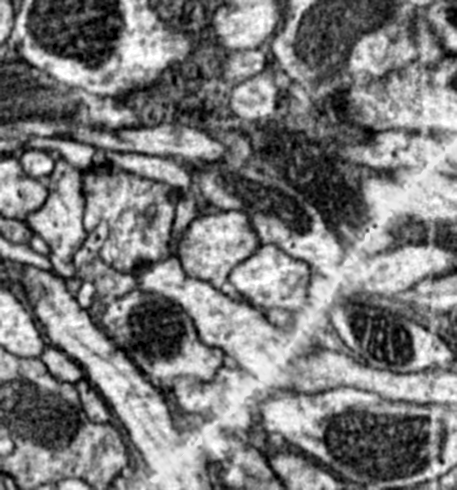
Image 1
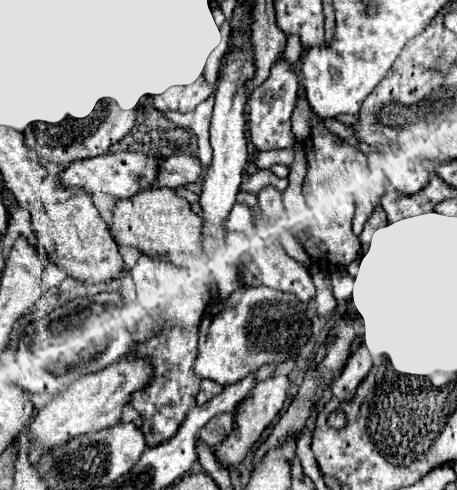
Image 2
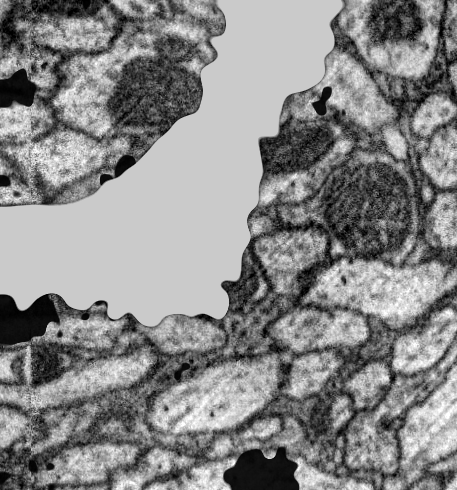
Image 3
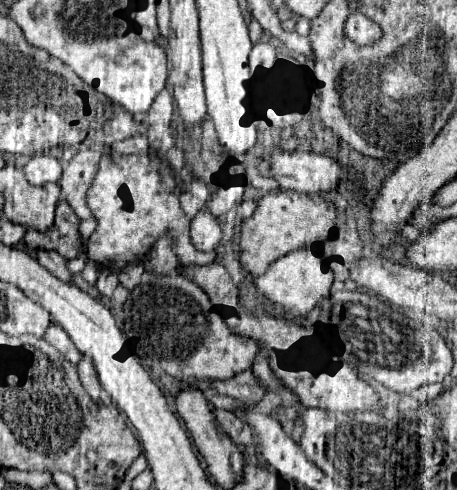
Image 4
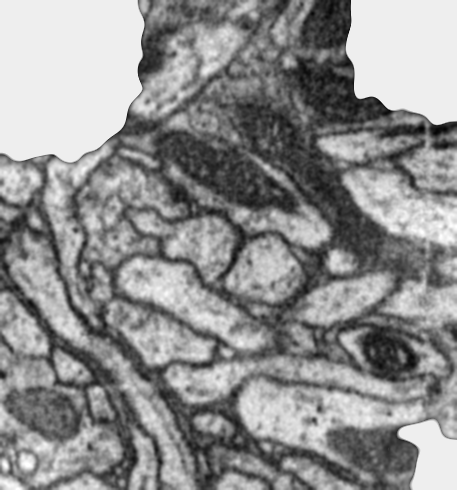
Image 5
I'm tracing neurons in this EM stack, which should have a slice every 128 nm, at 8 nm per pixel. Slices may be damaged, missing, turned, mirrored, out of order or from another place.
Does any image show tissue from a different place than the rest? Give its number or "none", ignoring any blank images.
none

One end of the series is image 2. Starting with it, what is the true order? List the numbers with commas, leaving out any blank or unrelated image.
2, 4, 1, 5, 3

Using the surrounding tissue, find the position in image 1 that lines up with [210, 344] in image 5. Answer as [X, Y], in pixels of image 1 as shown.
[205, 349]

